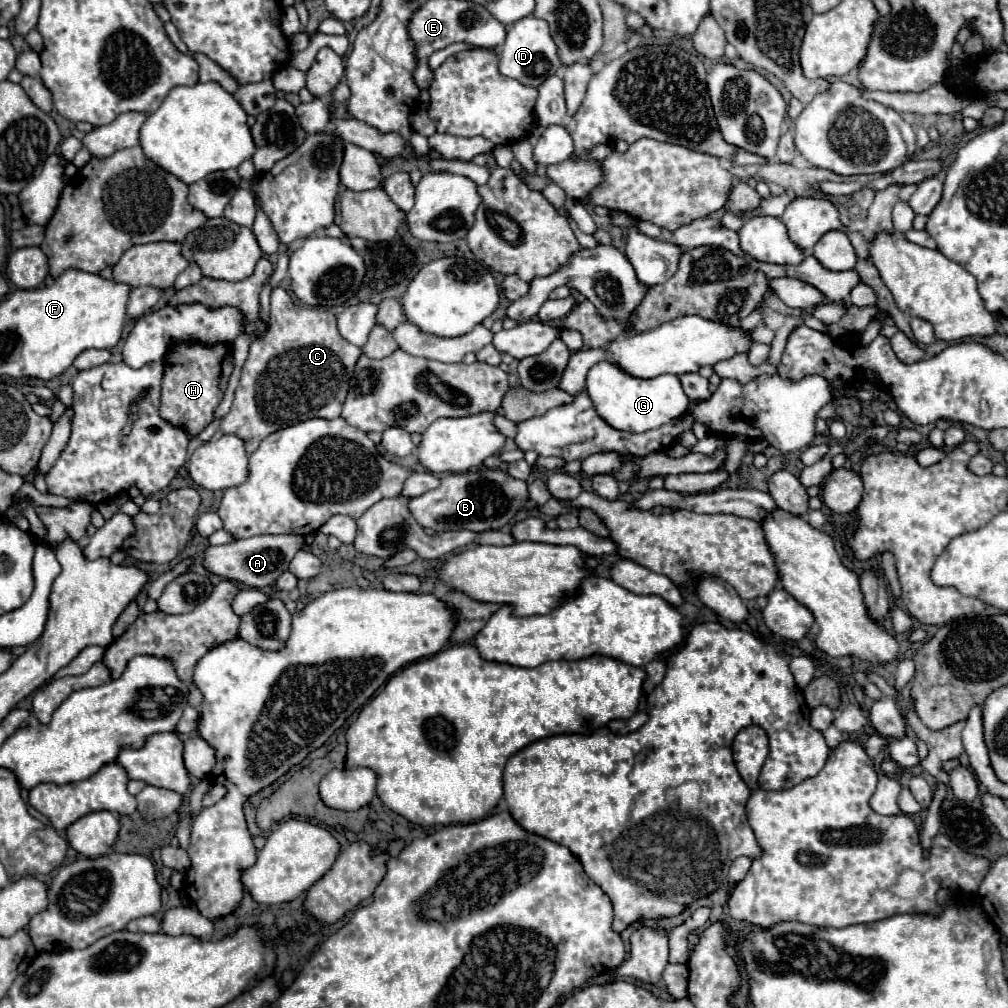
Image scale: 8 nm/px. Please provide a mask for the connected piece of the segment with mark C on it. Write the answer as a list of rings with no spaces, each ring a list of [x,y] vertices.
[[[277,286],[271,292],[271,320],[267,326],[267,332],[263,338],[253,340],[249,358],[243,366],[239,386],[235,390],[233,406],[229,414],[221,420],[219,430],[215,432],[213,440],[235,434],[243,438],[247,452],[255,452],[259,442],[267,438],[269,434],[293,426],[297,422],[309,420],[309,418],[337,418],[341,416],[341,406],[345,402],[347,390],[349,390],[349,378],[353,374],[353,366],[361,354],[361,348],[347,342],[339,330],[337,330],[337,318],[329,310],[315,310],[315,308],[303,308],[291,302],[291,296],[285,292],[285,288]]]

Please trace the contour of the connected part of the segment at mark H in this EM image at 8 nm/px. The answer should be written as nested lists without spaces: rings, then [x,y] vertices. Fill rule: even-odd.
[[[175,344],[165,360],[165,376],[161,384],[161,416],[197,436],[211,420],[219,406],[227,378],[233,370],[231,354],[227,346],[203,346],[203,344]]]

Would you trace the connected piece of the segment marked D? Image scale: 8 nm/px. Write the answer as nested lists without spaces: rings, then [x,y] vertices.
[[[531,14],[509,26],[507,38],[505,38],[505,44],[503,44],[503,50],[499,56],[499,72],[503,76],[515,78],[527,86],[539,86],[539,82],[543,82],[543,78],[555,74],[559,70],[559,66],[561,66],[561,60],[557,54],[557,44],[551,38],[547,20],[535,18]]]

